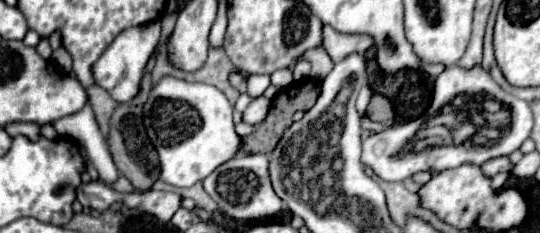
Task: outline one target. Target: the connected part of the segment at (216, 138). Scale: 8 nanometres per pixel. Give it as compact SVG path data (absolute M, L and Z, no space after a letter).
M160 78L142 108L142 124L158 152L160 180L172 186L194 186L240 152L242 138L234 132L232 104L208 84Z

